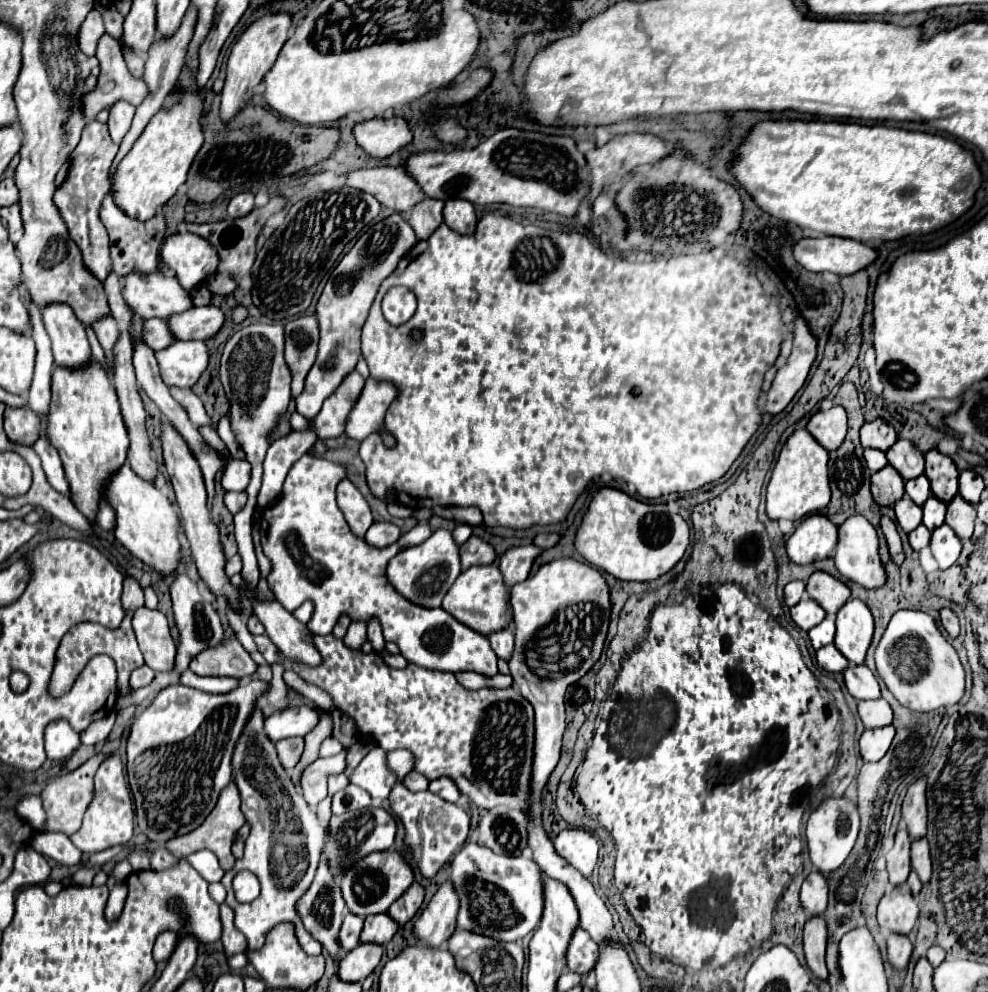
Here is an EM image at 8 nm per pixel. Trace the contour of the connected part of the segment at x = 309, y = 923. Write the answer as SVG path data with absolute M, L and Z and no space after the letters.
M325 858L321 860L321 864L317 868L317 874L315 874L315 880L313 880L311 888L297 902L297 914L301 916L307 932L323 946L323 950L327 950L329 958L337 964L339 962L339 954L341 954L341 946L339 946L339 926L343 922L343 916L345 916L345 902L341 898L339 882L335 880L335 876L333 876L333 872L329 868L329 862Z

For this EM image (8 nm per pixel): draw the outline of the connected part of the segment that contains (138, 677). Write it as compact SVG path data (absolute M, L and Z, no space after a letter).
M143 664L143 666L139 666L139 668L135 668L135 670L131 672L129 686L131 686L133 690L139 688L139 686L147 686L147 684L151 684L153 676L155 676L155 672L153 672L147 664Z

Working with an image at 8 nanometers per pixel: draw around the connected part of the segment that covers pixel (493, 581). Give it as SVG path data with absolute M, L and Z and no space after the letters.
M471 566L459 574L457 582L449 588L443 598L443 610L453 614L461 624L489 636L501 628L513 628L513 612L509 608L507 588L497 566Z

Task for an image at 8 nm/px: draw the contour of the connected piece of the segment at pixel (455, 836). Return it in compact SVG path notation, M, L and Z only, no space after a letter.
M401 782L395 784L395 788L389 794L391 810L395 816L401 818L407 836L405 842L413 852L413 858L417 866L421 868L423 876L433 878L437 870L453 858L453 854L465 844L469 834L469 816L465 810L459 810L455 804L441 800L439 796L431 794L429 790L423 792L409 792Z

